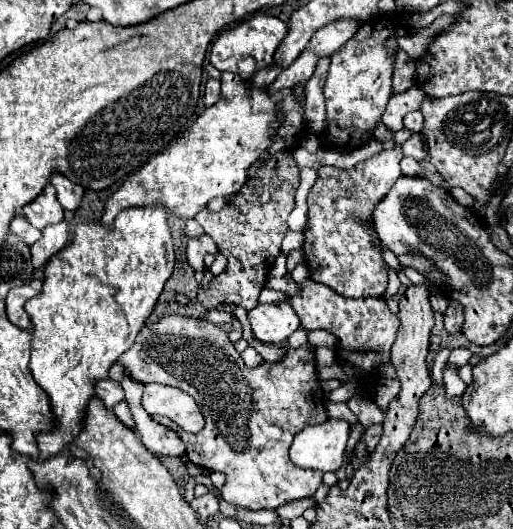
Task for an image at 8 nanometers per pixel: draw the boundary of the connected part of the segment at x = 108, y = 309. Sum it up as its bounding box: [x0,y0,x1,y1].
[25,203,173,461]

